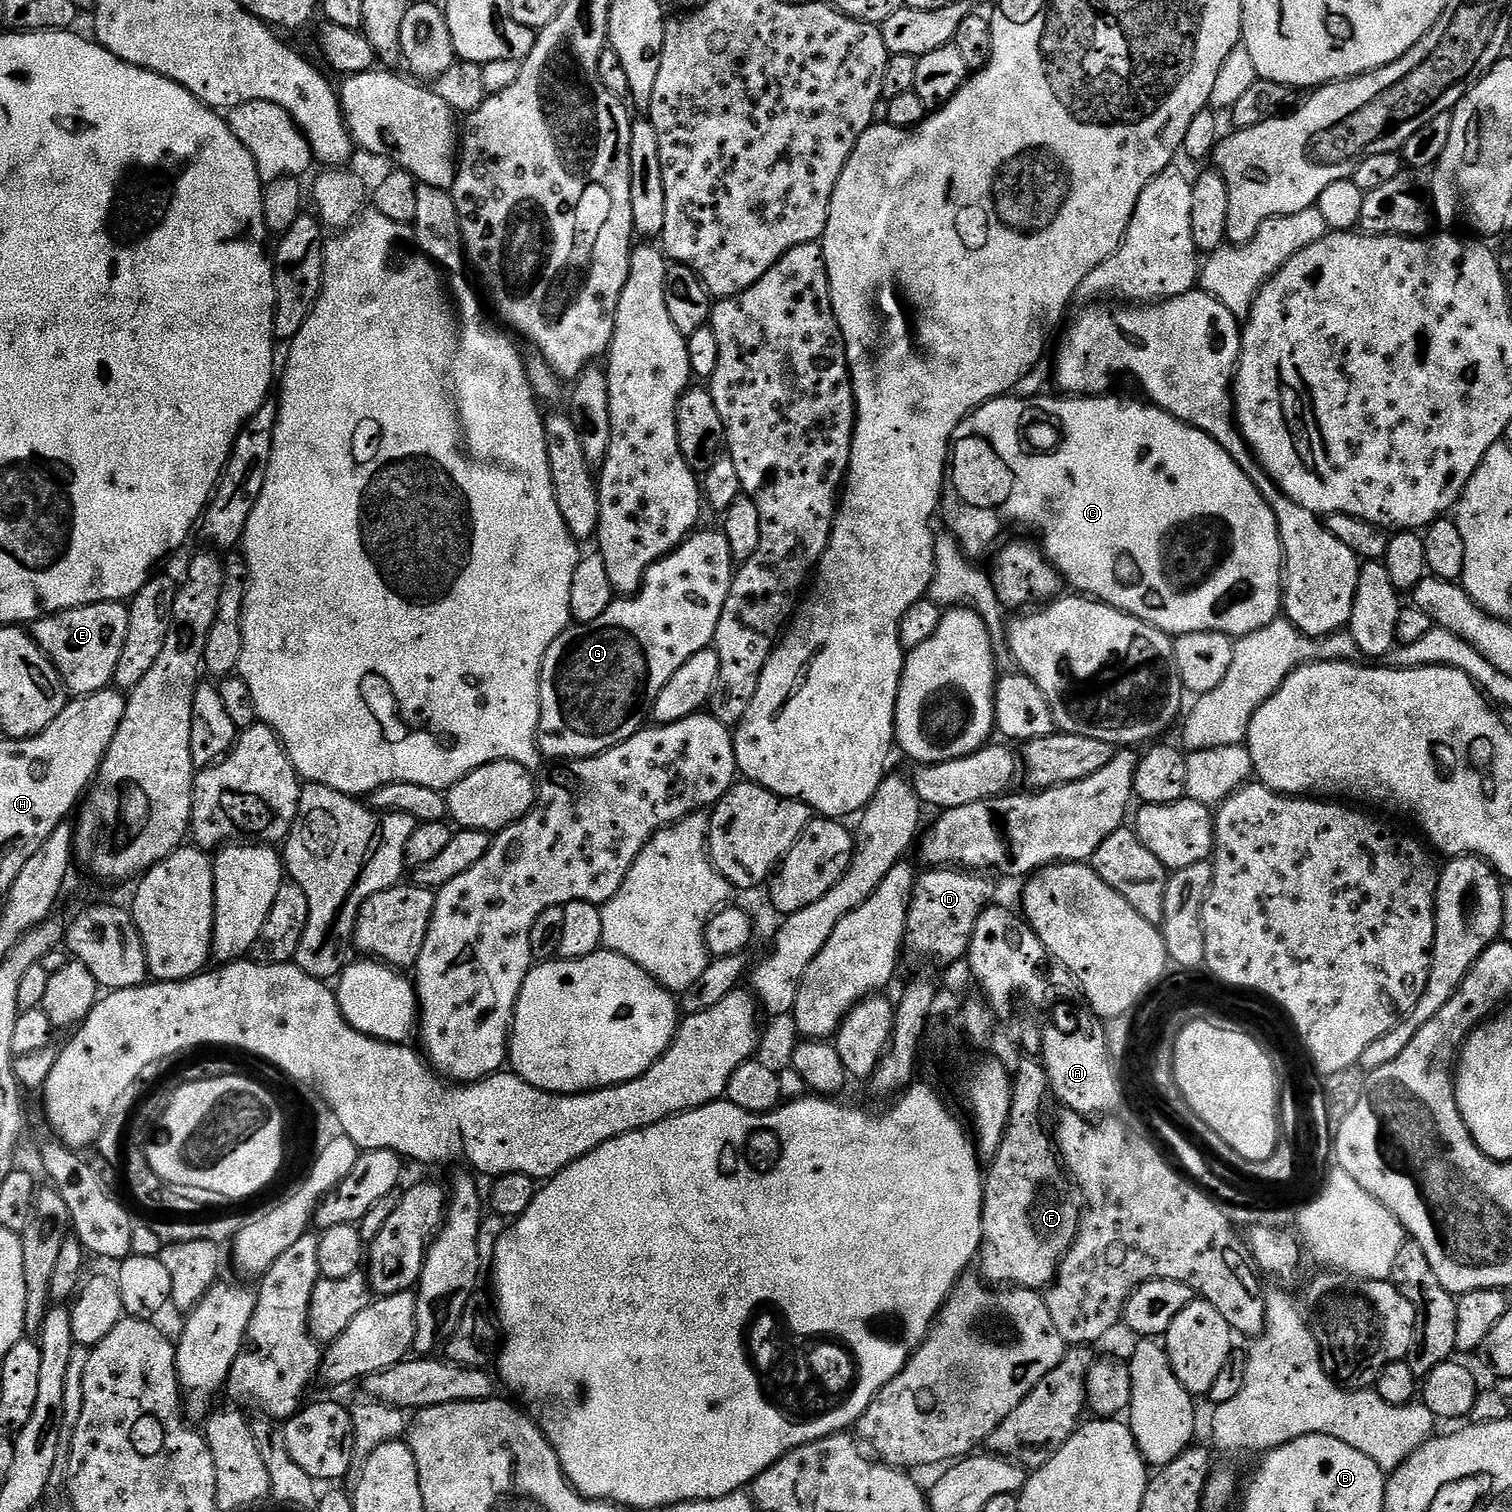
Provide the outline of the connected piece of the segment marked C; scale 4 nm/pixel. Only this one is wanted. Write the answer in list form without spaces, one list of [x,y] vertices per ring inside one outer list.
[[[1001,398],[986,402],[972,411],[972,415],[956,428],[954,446],[948,449],[946,465],[946,495],[942,500],[943,511],[948,511],[947,531],[955,536],[965,553],[984,552],[996,536],[1004,532],[1011,520],[1020,520],[1024,528],[1036,528],[1044,536],[1042,551],[1057,569],[1065,585],[1073,584],[1077,593],[1101,604],[1108,604],[1131,616],[1139,616],[1142,622],[1155,624],[1158,630],[1173,637],[1195,632],[1221,632],[1233,638],[1262,630],[1282,612],[1282,596],[1278,591],[1278,570],[1284,566],[1284,551],[1276,534],[1276,519],[1268,511],[1268,505],[1260,498],[1260,491],[1237,469],[1234,458],[1207,439],[1189,424],[1182,424],[1155,406],[1140,408],[1136,400],[1112,400],[1116,398],[1060,398],[1044,400],[1033,398]]]

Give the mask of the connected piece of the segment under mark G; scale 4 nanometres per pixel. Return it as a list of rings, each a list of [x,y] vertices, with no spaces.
[[[697,530],[687,540],[682,541],[679,548],[675,548],[669,556],[663,556],[654,566],[650,566],[650,570],[646,570],[644,581],[640,584],[637,592],[633,592],[630,596],[613,599],[606,614],[594,618],[594,622],[565,627],[564,631],[557,635],[556,641],[546,650],[540,671],[540,725],[536,731],[536,746],[540,749],[541,757],[548,759],[549,756],[549,761],[552,762],[584,760],[588,756],[597,756],[626,742],[635,732],[639,732],[641,728],[645,727],[650,716],[650,705],[658,698],[658,694],[662,694],[662,686],[666,686],[666,682],[670,682],[670,678],[674,678],[674,674],[678,674],[680,667],[691,656],[698,654],[715,641],[718,618],[722,618],[722,606],[726,606],[726,598],[730,594],[733,575],[734,561],[730,554],[730,544],[726,542],[723,531],[703,532],[703,530]]]

